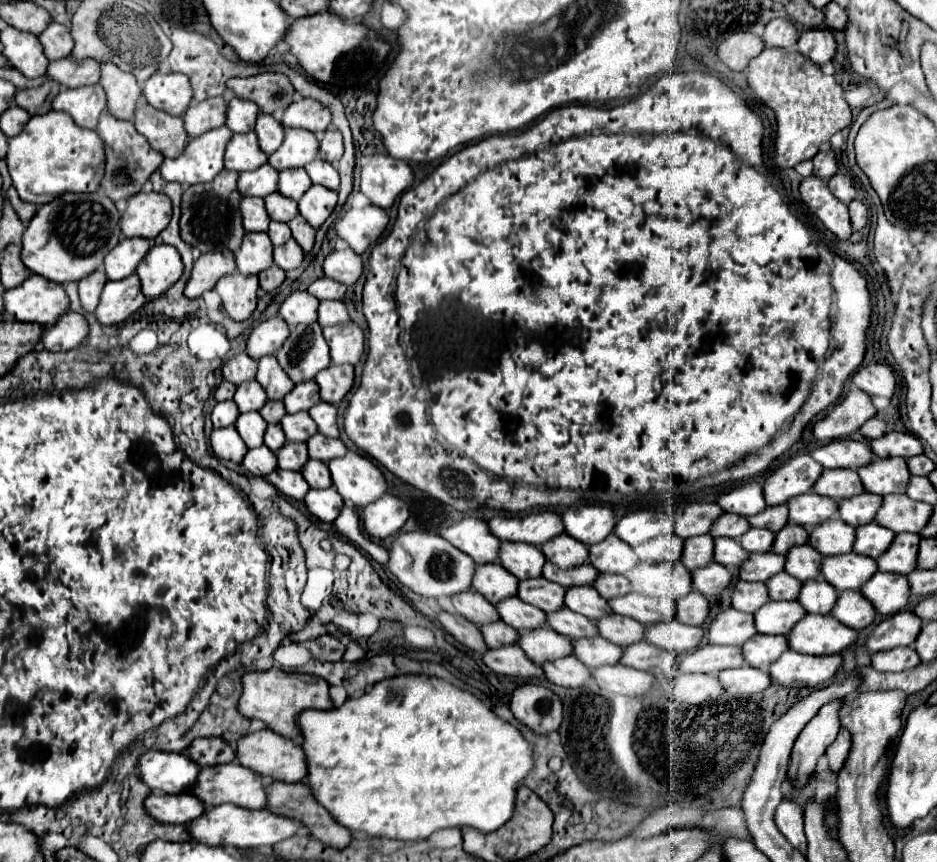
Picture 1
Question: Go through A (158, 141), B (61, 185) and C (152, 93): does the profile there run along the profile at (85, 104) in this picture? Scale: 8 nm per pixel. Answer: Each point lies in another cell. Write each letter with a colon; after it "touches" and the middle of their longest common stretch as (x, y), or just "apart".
A: apart
B: touches (73, 119)
C: apart

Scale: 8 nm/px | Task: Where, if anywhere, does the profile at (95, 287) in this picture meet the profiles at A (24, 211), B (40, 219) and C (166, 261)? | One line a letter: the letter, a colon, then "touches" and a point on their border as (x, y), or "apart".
A: apart
B: touches (89, 274)
C: apart

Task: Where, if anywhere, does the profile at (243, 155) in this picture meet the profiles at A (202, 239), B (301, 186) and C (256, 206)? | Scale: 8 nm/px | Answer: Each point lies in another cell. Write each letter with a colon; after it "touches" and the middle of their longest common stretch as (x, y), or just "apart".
A: touches (232, 170)
B: apart
C: apart

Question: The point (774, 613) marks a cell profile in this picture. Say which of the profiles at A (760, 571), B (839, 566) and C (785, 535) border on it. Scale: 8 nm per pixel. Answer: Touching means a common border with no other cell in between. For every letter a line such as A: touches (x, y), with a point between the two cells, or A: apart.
A: apart
B: apart
C: apart

